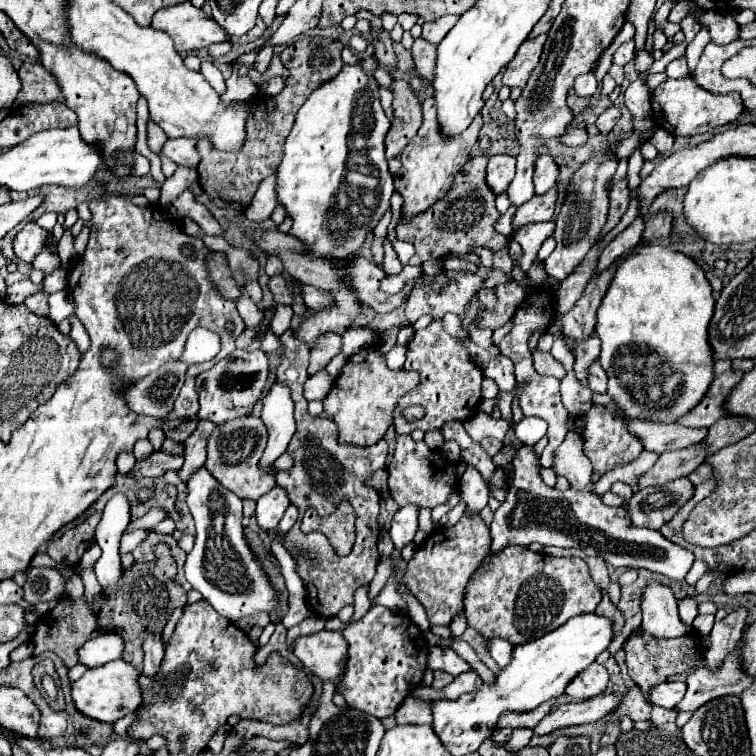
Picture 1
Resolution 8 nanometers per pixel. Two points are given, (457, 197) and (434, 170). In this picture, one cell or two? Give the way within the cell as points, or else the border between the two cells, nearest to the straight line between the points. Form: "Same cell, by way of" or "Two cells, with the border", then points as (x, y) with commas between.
Two cells, with the border (400, 218), (403, 221), (411, 221), (418, 214), (423, 214), (436, 202), (444, 198), (450, 191), (454, 178), (469, 158)

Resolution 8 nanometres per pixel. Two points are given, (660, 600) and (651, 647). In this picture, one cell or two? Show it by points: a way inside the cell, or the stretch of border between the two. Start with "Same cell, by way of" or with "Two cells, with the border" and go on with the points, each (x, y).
Two cells, with the border (641, 627), (645, 630), (645, 633), (651, 634), (656, 638), (663, 639), (679, 638), (685, 636), (686, 634), (689, 634), (692, 630)

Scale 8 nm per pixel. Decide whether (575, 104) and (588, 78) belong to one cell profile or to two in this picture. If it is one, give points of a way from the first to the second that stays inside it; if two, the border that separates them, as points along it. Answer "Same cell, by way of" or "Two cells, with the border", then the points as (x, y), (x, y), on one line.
Two cells, with the border (573, 89), (580, 96), (592, 97)

